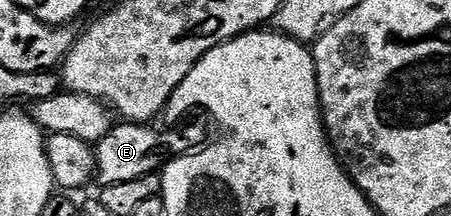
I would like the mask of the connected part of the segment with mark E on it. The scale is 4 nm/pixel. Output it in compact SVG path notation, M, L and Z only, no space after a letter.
M114 123L107 135L95 145L96 183L104 186L115 182L131 182L131 178L152 176L166 162L200 149L206 143L204 140L205 128L201 124L189 124L178 132L157 133L149 124Z

